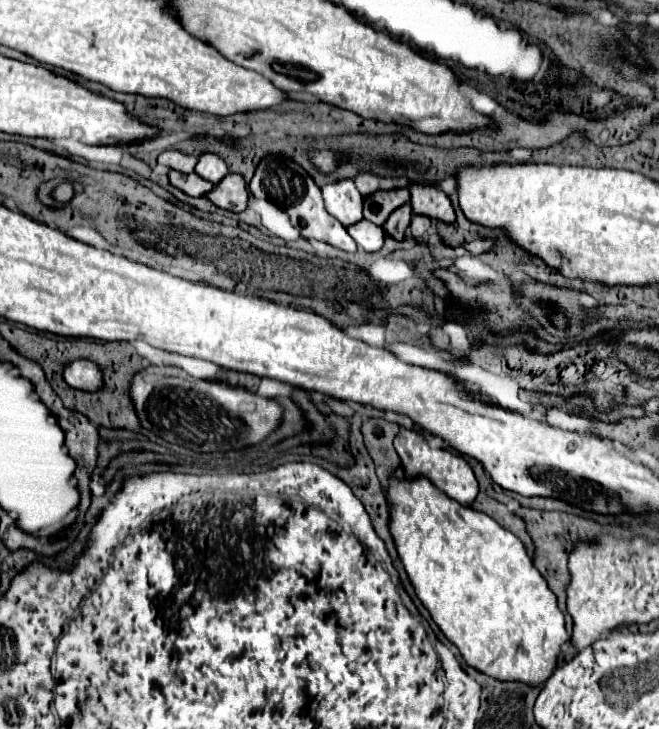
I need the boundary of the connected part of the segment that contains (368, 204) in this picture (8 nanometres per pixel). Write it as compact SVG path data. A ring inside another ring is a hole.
M408 188L378 190L364 196L364 218L382 226L400 204L408 202Z

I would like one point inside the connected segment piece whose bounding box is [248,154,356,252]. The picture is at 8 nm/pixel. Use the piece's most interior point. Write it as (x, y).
(279, 180)

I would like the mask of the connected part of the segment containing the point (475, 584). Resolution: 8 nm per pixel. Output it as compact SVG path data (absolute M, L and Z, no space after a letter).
M402 466L388 476L384 496L390 514L390 534L416 596L444 636L458 646L468 666L496 680L520 680L528 684L546 682L556 666L560 646L568 640L568 634L564 628L564 616L556 606L556 596L532 564L524 544L494 518L488 518L484 512L446 496L426 476L410 480L402 472Z

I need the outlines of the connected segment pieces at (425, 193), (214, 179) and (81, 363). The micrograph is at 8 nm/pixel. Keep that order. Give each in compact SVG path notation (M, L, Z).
M410 184L410 204L416 214L426 214L442 222L454 222L454 206L436 184Z
M204 152L204 154L198 158L196 174L202 176L204 180L212 182L212 184L218 184L218 182L228 174L228 168L226 168L226 162L224 162L218 154Z
M76 360L76 364L68 364L68 368L64 370L66 382L72 388L78 390L98 390L102 386L102 372L100 368L90 362L90 360Z

